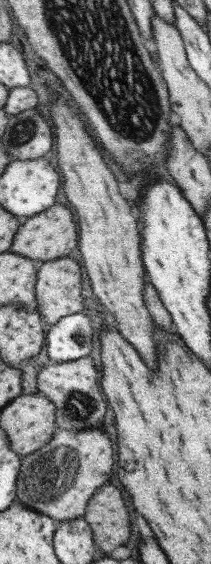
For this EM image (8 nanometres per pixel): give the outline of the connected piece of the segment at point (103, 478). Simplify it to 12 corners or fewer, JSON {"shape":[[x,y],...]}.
{"shape":[[58,428],[22,457],[16,500],[58,523],[109,483],[102,428]]}

